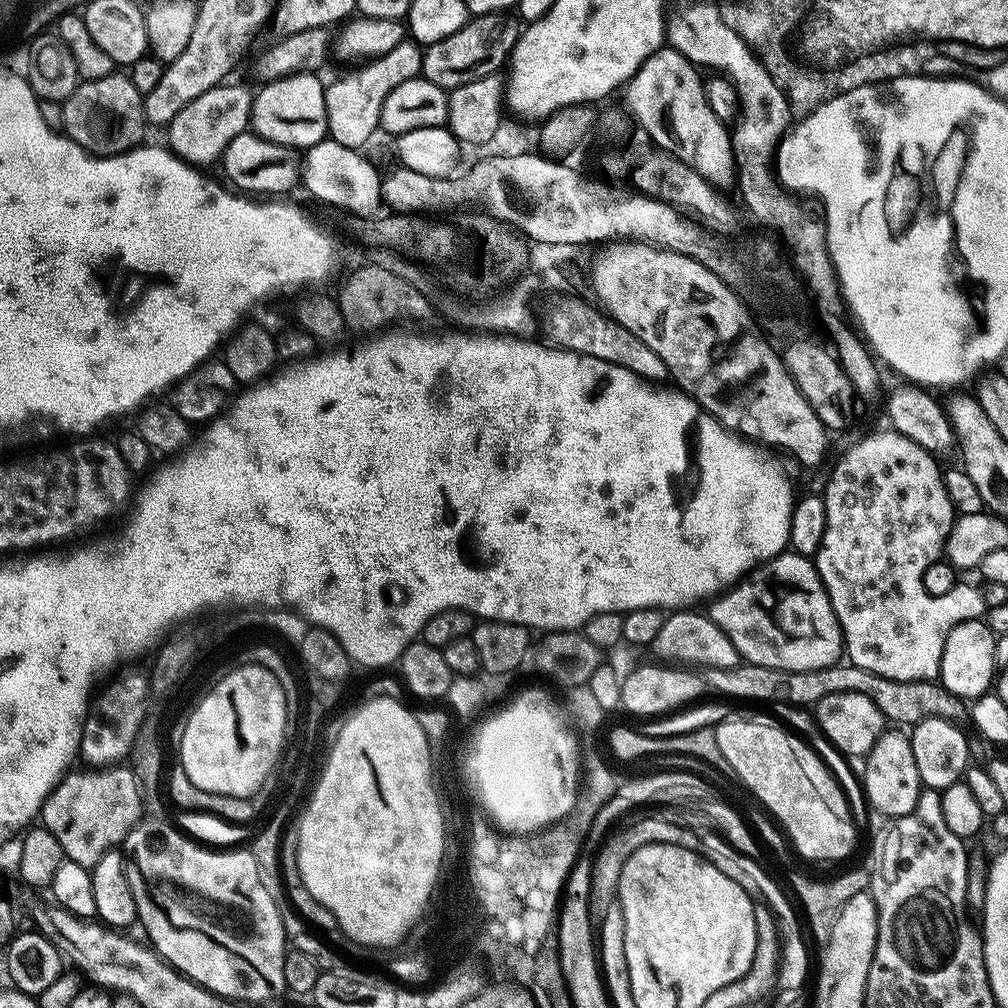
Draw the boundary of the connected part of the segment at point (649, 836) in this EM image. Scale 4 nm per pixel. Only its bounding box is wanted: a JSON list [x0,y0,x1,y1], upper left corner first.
[590,816,808,992]

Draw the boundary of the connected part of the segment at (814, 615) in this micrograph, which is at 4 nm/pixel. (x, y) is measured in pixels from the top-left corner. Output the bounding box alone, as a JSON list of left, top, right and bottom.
[709,550,845,671]

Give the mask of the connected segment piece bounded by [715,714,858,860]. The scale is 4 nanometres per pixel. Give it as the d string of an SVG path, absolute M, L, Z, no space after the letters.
M735 714L725 716L715 725L715 730L722 758L726 758L728 768L736 771L737 778L765 804L763 807L786 833L793 849L796 847L808 860L844 860L851 854L858 828L852 822L848 796L836 785L827 766L794 733L787 732L776 720L751 720L748 716Z

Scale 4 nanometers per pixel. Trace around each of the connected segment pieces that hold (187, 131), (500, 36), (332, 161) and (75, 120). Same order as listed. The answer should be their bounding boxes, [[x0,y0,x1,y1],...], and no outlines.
[[167,82,253,166],[422,14,521,90],[301,138,384,220],[63,74,146,156]]

